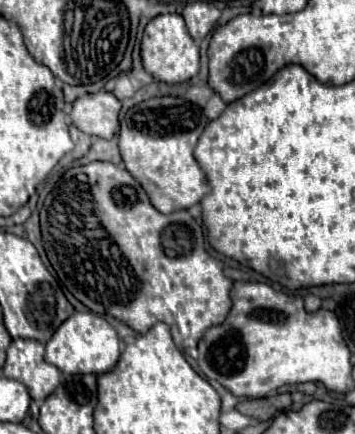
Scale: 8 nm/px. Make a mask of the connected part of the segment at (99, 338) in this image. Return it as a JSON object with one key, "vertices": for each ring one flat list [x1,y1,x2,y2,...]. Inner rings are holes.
{"vertices":[[83,311,75,313,75,317,69,317,49,339,45,361,53,363,63,373,93,373,103,375,105,371,111,371,121,357,121,343,117,331,99,315]]}

